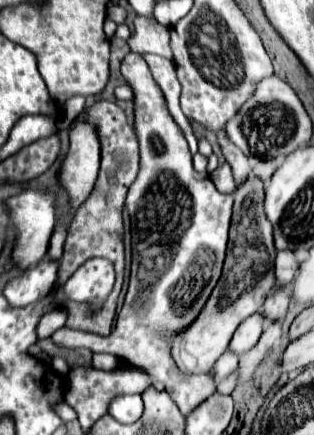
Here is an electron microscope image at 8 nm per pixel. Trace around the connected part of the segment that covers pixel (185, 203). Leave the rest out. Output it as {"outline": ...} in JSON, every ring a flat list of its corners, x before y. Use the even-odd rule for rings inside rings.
{"outline":[[139,57,139,75,133,79,139,81,139,85,133,85,133,93,141,169,135,183,129,187,125,201,133,237,133,263,125,303,117,315,115,329,107,337,61,327,51,335,51,339,55,345,63,345,64,348,87,348,93,353,111,353,131,365,141,365,153,375,153,379,165,385,165,391,177,403,181,415,187,417,201,405,201,401,215,393,213,373,205,373,201,377,187,377,181,373,169,357,165,333,177,333,177,329,185,329,185,325,189,325,191,317,199,313,199,305,207,301,221,275,233,195,219,193,207,175,193,169,187,141,167,113,163,93,153,81,143,57],[177,249,201,251,177,253]]}

